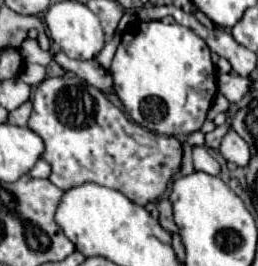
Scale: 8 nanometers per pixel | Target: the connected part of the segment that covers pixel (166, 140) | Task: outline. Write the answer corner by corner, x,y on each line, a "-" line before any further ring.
77,76
45,78
37,86
31,102
33,102
33,114
27,122
27,126
35,134
39,134
41,140
45,142
45,150
43,150
41,158
51,166
49,180
61,190
69,190
71,186
79,186
83,182
95,182
99,186
119,190
131,202
145,206
147,202
153,202
163,194
171,176
181,166
183,150
181,150
181,142
177,138
149,132
143,126
131,122
117,106
113,106
107,100
107,96
99,88
83,82
83,78
77,78

